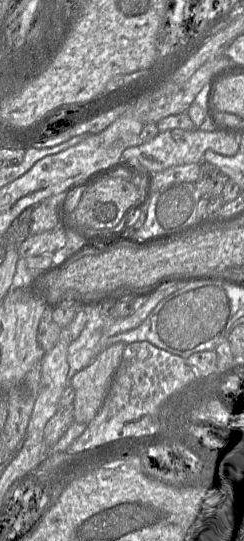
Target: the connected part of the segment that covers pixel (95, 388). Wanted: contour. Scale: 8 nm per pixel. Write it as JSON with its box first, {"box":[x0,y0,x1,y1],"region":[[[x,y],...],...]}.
{"box":[72,342,125,424],"region":[[[118,342],[105,348],[91,364],[72,377],[74,422],[88,424],[97,415],[121,363],[125,346]]]}

